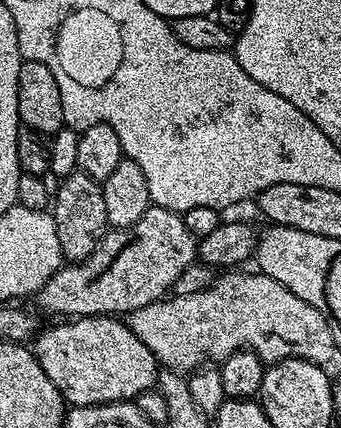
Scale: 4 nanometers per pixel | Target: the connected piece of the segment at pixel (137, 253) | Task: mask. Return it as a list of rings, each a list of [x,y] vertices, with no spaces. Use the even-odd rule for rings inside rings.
[[[152,206],[137,218],[137,222],[133,222],[133,226],[107,231],[89,258],[67,262],[58,268],[53,278],[49,278],[37,293],[39,308],[43,312],[56,312],[59,318],[129,314],[141,306],[149,306],[154,300],[164,299],[185,268],[196,260],[197,237],[185,226],[182,215],[168,208]]]

